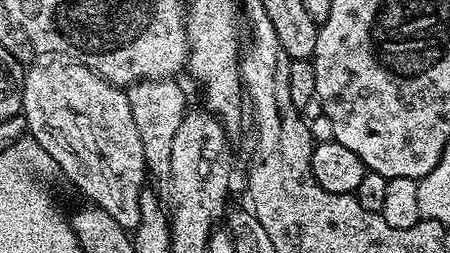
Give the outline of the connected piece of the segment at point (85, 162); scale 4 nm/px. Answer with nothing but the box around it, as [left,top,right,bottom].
[21,60,147,230]

